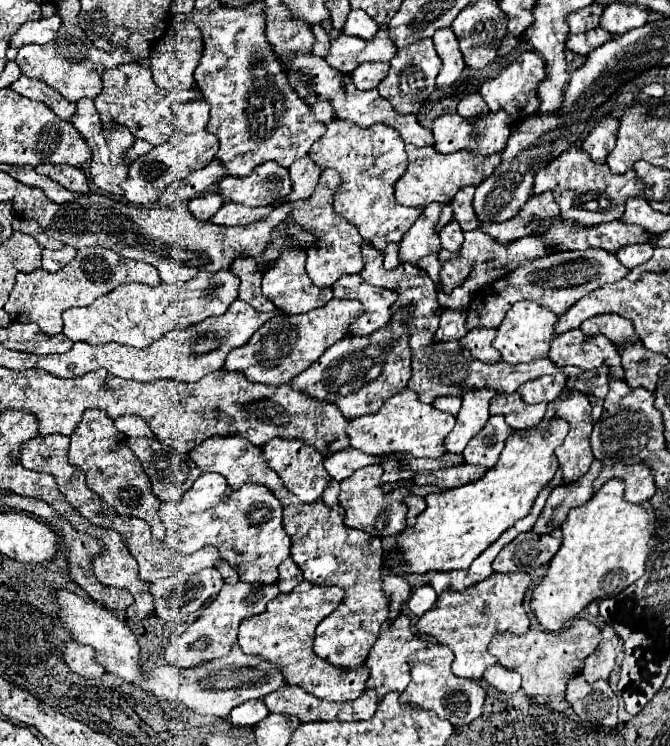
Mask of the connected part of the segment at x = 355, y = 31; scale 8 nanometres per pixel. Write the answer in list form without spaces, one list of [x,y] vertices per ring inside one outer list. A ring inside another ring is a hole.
[[[351,11],[351,15],[347,17],[347,25],[343,29],[343,33],[347,35],[353,35],[353,37],[359,37],[363,41],[371,41],[377,33],[379,25],[363,11]]]

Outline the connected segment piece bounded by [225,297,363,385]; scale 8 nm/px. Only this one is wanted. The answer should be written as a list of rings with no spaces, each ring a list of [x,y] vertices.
[[[331,299],[325,307],[313,309],[303,315],[287,315],[277,313],[271,317],[247,345],[235,349],[225,363],[227,371],[243,371],[247,379],[263,385],[279,385],[289,383],[301,371],[305,371],[311,363],[315,363],[333,343],[343,339],[349,331],[349,325],[363,313],[363,305],[357,301]]]

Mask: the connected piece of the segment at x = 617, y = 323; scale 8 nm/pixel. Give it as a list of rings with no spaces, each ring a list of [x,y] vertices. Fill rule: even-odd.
[[[607,313],[607,315],[595,315],[587,321],[583,321],[581,331],[587,335],[605,335],[615,347],[621,347],[625,343],[637,343],[641,341],[639,335],[633,329],[633,323],[629,319],[623,319],[621,315]]]

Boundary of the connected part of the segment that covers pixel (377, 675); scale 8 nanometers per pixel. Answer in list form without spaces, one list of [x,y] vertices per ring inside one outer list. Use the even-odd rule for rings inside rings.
[[[399,613],[391,623],[383,623],[379,639],[371,647],[371,651],[367,655],[367,661],[365,661],[371,669],[371,675],[367,679],[367,689],[375,689],[379,699],[389,691],[399,691],[401,693],[409,685],[407,657],[413,655],[415,651],[423,649],[423,647],[427,647],[425,639],[411,629],[411,619],[405,613]]]

